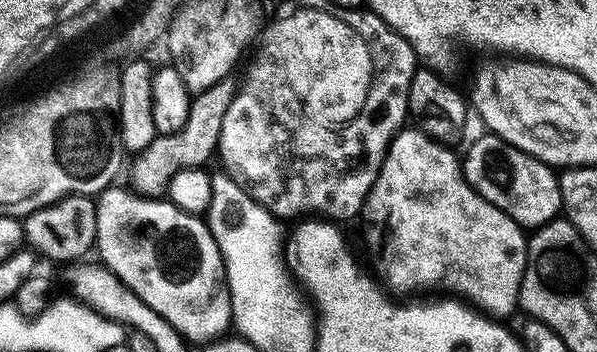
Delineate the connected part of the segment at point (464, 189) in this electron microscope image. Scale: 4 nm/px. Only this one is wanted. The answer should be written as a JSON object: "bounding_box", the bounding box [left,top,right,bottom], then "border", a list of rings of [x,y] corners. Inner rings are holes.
{"bounding_box":[373,127,527,318],"border":[[[404,127],[391,142],[391,149],[387,152],[387,157],[383,160],[383,165],[379,171],[379,177],[375,179],[375,187],[373,191],[377,195],[381,195],[390,205],[390,213],[393,218],[393,227],[388,230],[390,245],[386,249],[386,265],[382,271],[387,275],[386,287],[392,288],[395,292],[411,292],[415,287],[419,288],[444,288],[447,292],[456,292],[459,296],[464,296],[468,305],[474,306],[480,313],[486,314],[491,318],[503,318],[499,316],[507,316],[511,311],[519,308],[519,291],[521,290],[521,278],[527,269],[527,241],[524,229],[521,225],[509,218],[501,210],[497,210],[497,206],[493,206],[485,198],[481,198],[481,194],[477,194],[469,186],[469,182],[463,177],[463,165],[460,157],[454,156],[452,149],[448,145],[441,144],[437,140],[431,139],[425,133],[419,131],[418,127]]]}

